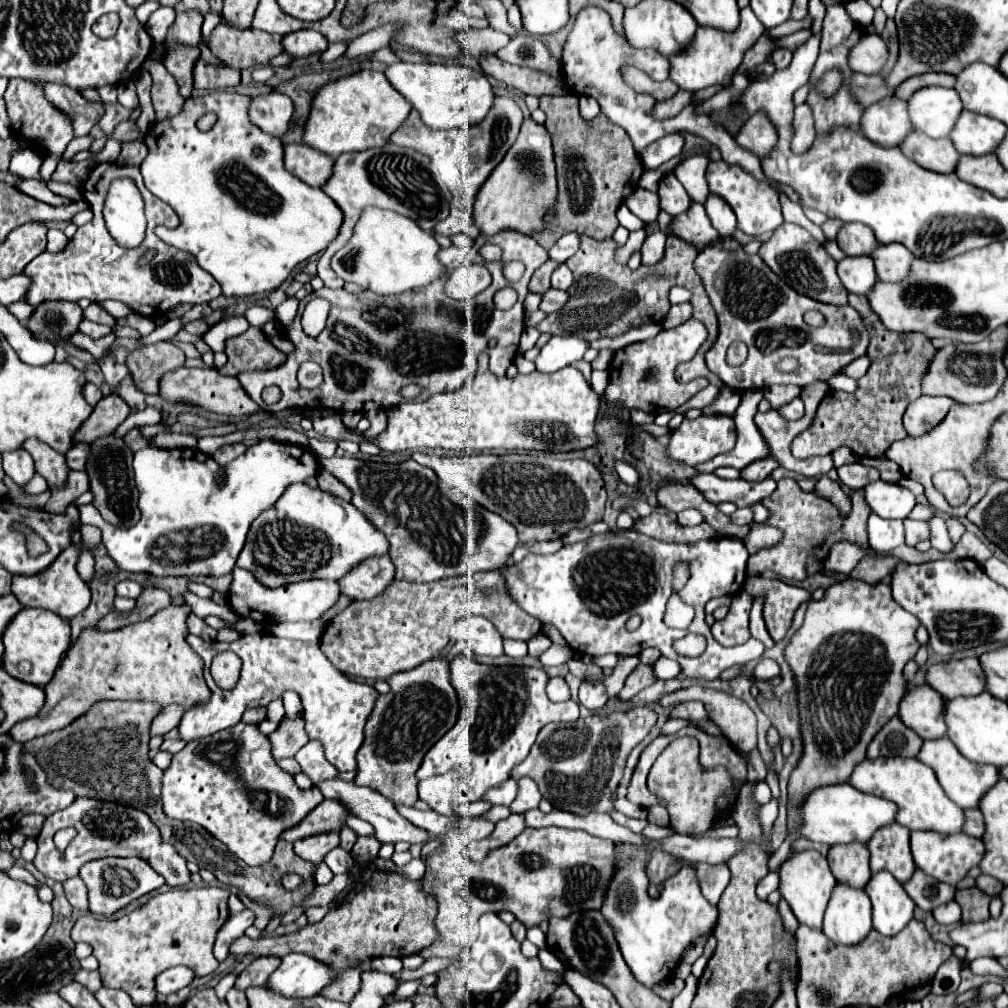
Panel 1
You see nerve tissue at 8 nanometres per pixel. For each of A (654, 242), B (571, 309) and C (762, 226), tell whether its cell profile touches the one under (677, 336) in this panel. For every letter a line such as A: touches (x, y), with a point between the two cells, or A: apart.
A: apart
B: touches (693, 356)
C: apart

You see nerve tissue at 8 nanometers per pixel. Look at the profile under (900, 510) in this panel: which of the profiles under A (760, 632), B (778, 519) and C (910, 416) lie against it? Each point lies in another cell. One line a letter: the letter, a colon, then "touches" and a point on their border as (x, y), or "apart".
A: apart
B: touches (866, 501)
C: apart

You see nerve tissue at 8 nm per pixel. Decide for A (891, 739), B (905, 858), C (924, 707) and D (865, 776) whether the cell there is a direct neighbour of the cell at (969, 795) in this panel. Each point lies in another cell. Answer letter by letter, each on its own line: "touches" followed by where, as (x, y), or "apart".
A: touches (920, 749)
B: apart
C: touches (935, 738)
D: touches (939, 784)

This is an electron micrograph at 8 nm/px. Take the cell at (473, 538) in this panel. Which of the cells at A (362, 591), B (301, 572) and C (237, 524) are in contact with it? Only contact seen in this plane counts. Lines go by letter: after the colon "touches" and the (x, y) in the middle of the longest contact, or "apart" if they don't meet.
A: touches (393, 565)
B: touches (372, 524)
C: touches (317, 461)

